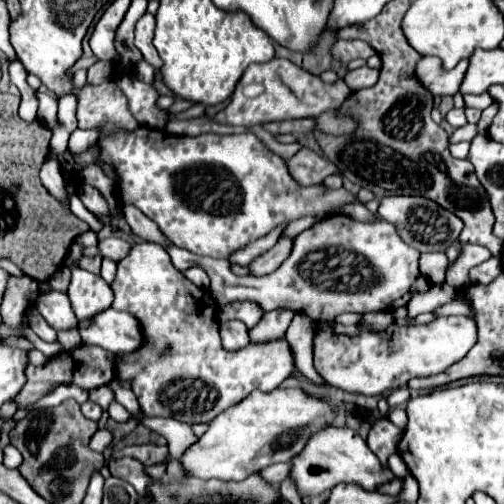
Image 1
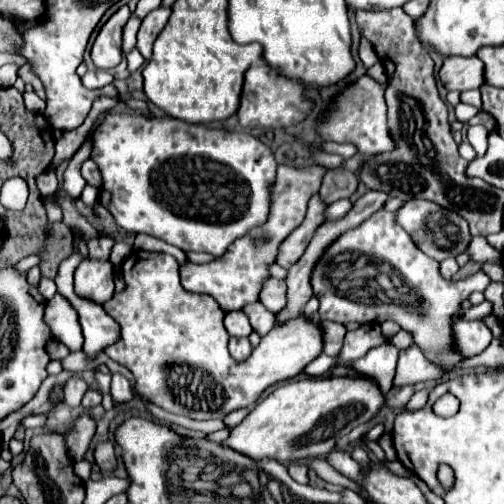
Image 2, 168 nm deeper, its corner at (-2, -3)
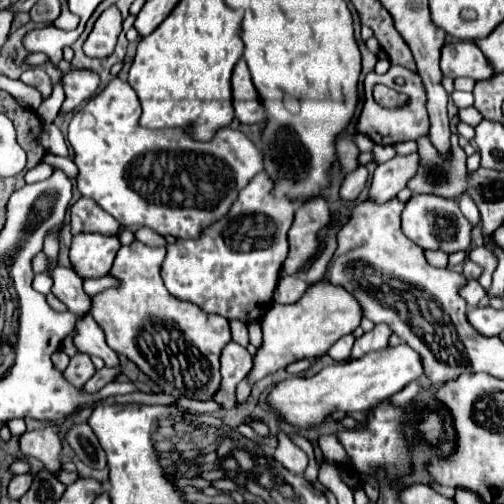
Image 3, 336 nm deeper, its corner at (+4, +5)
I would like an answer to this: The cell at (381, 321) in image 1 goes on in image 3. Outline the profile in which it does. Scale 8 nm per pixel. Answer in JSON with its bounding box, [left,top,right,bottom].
[329,334,355,362]

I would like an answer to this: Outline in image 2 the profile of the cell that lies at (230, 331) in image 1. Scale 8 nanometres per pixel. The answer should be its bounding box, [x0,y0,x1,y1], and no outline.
[229,336,253,360]

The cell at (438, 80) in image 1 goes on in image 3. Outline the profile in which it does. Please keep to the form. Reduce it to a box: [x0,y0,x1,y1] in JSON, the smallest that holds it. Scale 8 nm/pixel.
[441,40,495,80]

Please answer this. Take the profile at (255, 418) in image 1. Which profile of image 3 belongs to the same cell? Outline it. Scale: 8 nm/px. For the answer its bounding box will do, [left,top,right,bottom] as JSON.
[269,344,423,426]

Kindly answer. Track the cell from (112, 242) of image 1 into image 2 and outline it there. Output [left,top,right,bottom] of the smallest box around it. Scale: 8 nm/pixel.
[81,184,99,210]

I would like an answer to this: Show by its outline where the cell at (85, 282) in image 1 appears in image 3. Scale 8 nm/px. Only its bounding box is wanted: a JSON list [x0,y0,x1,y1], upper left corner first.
[69,232,121,278]

